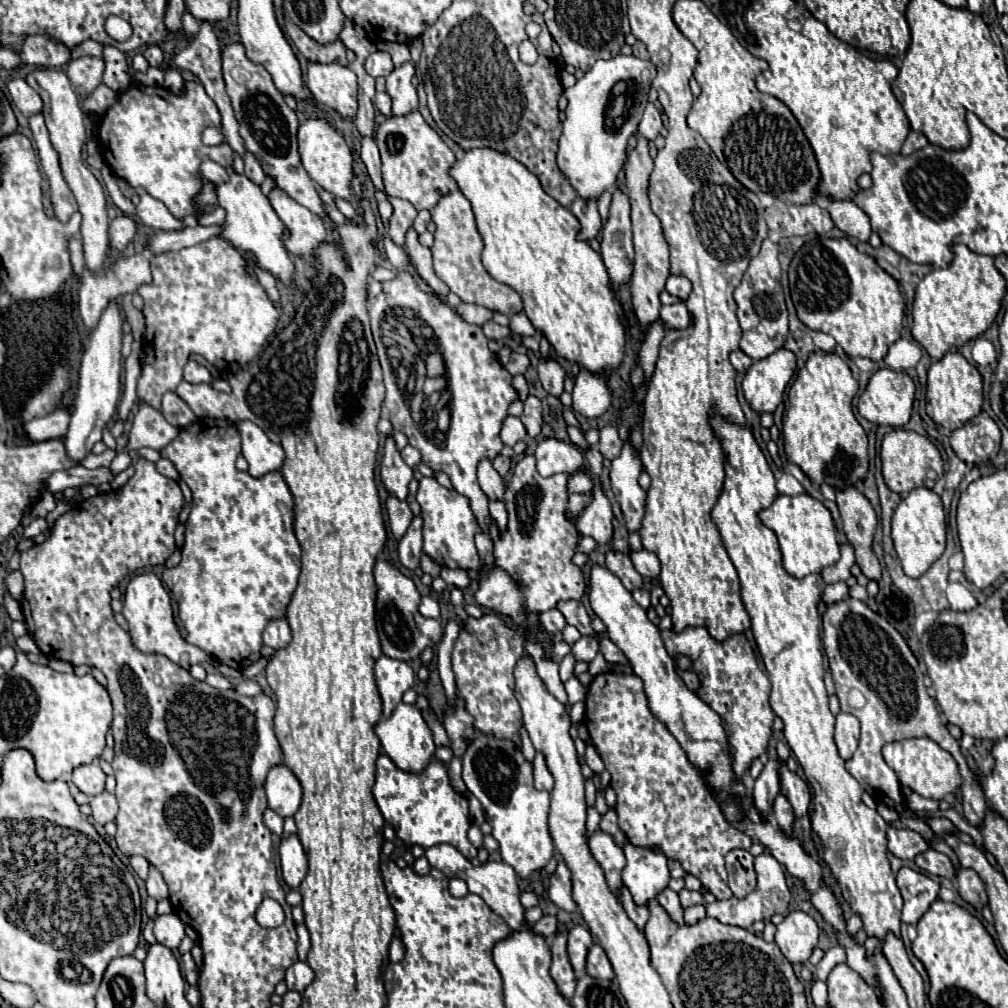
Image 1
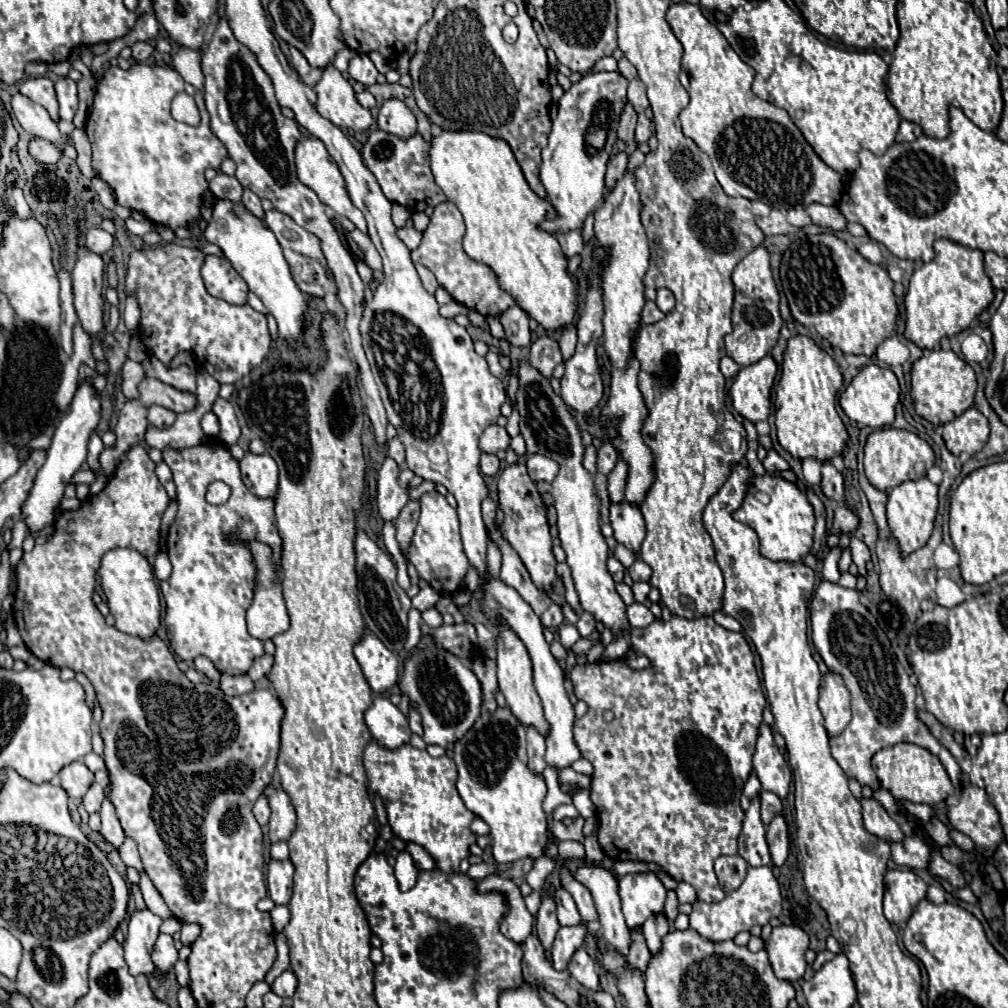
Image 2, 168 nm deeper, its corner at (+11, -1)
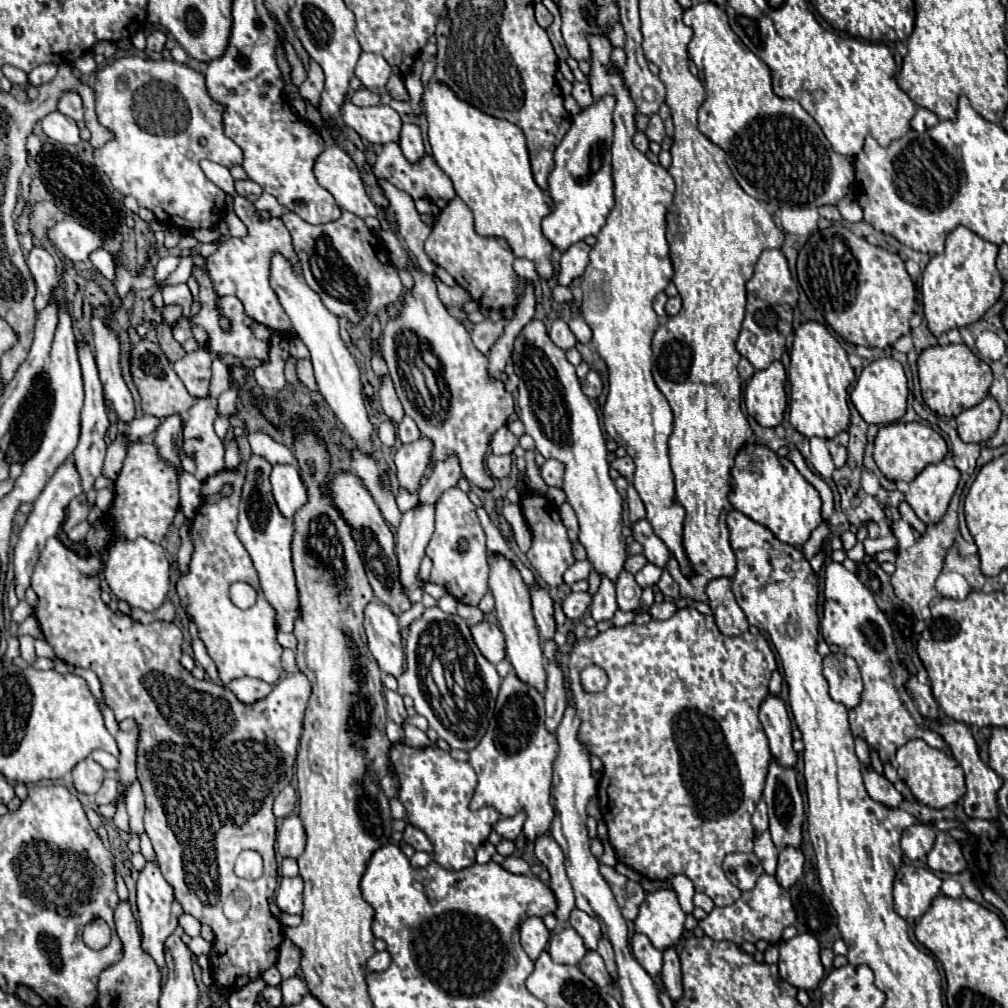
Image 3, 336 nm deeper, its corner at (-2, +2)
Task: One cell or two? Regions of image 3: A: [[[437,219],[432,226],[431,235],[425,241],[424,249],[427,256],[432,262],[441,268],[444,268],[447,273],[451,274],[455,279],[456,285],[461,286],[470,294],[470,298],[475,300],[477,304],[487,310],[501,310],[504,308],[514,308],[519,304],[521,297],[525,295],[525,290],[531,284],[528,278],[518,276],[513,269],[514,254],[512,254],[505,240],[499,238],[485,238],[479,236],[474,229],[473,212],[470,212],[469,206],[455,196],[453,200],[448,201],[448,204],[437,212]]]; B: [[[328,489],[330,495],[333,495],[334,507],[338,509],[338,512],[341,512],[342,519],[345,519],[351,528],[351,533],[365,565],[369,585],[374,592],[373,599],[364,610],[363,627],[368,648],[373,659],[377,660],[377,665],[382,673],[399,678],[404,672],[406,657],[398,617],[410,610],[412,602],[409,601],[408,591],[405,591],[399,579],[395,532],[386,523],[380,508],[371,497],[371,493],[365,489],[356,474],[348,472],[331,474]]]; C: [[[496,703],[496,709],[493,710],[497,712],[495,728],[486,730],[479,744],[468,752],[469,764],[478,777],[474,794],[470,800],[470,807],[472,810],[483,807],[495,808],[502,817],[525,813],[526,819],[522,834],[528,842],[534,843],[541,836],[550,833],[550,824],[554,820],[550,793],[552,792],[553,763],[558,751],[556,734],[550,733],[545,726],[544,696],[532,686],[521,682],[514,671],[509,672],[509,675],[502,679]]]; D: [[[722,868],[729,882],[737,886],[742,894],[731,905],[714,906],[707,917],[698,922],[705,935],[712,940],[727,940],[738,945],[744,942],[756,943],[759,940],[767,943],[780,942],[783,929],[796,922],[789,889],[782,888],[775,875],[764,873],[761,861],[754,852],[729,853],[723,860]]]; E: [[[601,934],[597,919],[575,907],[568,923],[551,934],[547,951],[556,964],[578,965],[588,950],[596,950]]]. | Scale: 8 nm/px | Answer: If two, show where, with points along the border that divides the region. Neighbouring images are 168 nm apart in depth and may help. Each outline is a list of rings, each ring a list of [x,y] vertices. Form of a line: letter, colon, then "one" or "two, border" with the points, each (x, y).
A: one
B: two, border (374, 597), (386, 606), (397, 617)
C: one
D: two, border (764, 873), (756, 880), (751, 889), (742, 891)
E: two, border (567, 924), (577, 932), (588, 949)

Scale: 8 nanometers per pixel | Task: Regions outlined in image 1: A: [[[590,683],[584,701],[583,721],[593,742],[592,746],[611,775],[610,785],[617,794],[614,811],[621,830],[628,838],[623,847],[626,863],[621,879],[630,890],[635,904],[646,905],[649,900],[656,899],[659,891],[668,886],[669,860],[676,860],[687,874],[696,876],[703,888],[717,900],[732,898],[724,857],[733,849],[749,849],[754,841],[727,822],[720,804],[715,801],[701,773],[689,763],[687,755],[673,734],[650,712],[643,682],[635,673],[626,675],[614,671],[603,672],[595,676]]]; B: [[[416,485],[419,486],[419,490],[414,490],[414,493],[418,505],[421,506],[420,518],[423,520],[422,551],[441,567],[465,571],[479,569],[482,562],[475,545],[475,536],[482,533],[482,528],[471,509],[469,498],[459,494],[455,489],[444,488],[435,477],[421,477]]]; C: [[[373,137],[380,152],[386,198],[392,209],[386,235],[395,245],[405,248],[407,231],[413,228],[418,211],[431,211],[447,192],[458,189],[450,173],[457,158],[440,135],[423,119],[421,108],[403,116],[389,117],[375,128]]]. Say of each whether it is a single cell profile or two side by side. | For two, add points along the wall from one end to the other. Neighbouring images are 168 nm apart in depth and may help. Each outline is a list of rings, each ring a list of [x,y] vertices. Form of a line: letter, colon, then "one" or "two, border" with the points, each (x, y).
A: two, border (628, 841), (635, 845), (657, 846), (668, 860)
B: one
C: two, border (386, 195), (406, 199), (417, 211)

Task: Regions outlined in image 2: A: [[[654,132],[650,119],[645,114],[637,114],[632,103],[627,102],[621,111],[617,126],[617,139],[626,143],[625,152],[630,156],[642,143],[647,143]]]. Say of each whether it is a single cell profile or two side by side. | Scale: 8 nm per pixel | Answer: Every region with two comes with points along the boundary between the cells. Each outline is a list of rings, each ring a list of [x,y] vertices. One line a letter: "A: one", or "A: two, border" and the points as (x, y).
A: two, border (637, 114), (632, 135), (633, 141), (637, 145)

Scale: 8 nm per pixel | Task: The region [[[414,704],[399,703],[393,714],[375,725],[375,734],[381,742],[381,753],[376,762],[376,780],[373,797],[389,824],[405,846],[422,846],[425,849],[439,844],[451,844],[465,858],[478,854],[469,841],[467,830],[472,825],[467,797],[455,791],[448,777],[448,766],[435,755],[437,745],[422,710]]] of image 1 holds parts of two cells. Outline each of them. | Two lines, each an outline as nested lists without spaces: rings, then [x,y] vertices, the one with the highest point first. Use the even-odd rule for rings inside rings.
[[[401,701],[389,718],[377,722],[375,734],[381,742],[381,752],[386,753],[386,756],[391,758],[399,770],[409,774],[421,774],[433,760],[437,745],[433,740],[433,731],[425,721],[422,710],[413,705]]]
[[[381,752],[376,762],[376,780],[373,797],[381,810],[386,824],[389,824],[405,846],[422,846],[425,849],[439,844],[451,844],[465,858],[478,854],[469,841],[467,830],[472,825],[467,797],[455,791],[448,777],[448,766],[433,757],[427,769],[421,774],[402,772],[386,753]]]

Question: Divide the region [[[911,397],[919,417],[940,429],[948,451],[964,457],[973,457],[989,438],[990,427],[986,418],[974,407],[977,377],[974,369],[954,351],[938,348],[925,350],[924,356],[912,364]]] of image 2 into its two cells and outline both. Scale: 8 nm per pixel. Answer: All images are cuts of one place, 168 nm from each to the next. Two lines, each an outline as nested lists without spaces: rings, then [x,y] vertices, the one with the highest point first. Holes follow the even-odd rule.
[[[938,348],[925,350],[924,356],[912,364],[911,397],[919,417],[932,423],[936,429],[962,415],[974,404],[977,377],[974,369],[954,351]]]
[[[970,406],[962,415],[940,427],[941,436],[948,451],[964,457],[973,457],[989,438],[990,427],[986,418],[977,407]]]

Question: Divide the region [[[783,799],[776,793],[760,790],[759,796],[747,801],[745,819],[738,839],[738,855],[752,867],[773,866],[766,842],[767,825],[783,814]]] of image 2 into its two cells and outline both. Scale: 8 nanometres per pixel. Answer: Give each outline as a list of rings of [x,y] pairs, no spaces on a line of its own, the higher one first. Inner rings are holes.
[[[760,790],[759,801],[761,821],[764,826],[767,827],[772,822],[772,819],[776,818],[776,815],[783,814],[783,799],[780,799],[776,793]]]
[[[759,796],[747,801],[745,819],[738,839],[738,855],[752,867],[773,866],[768,844],[766,826],[761,821]]]

